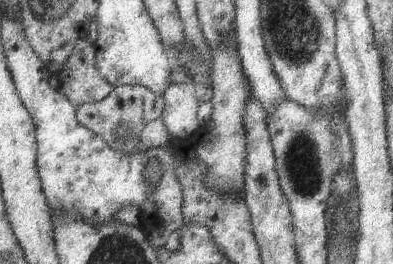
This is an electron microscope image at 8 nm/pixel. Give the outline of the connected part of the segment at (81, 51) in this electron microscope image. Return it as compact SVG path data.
M87 37L82 38L69 62L56 74L61 82L59 91L68 97L76 108L87 103L101 102L116 90L116 87L101 76L96 52L95 43Z

